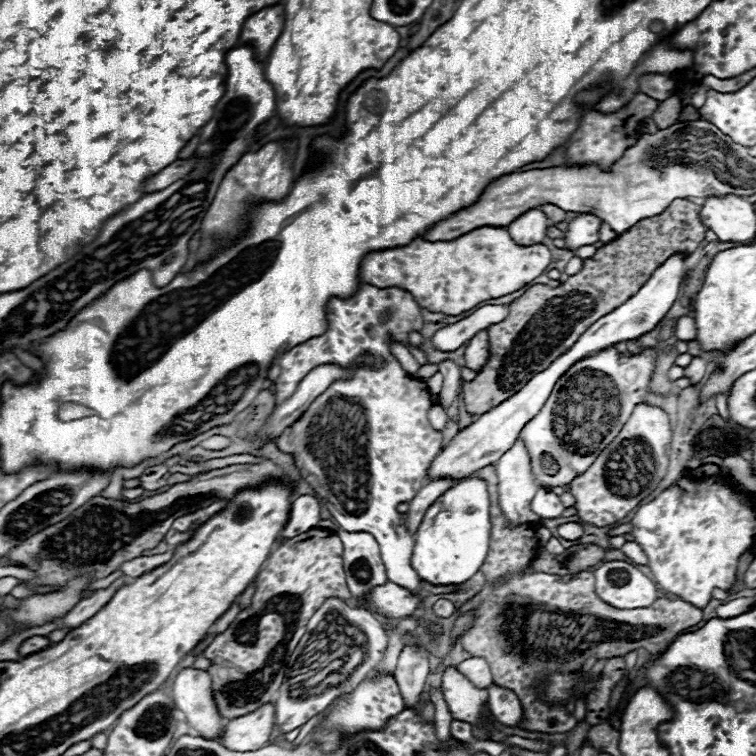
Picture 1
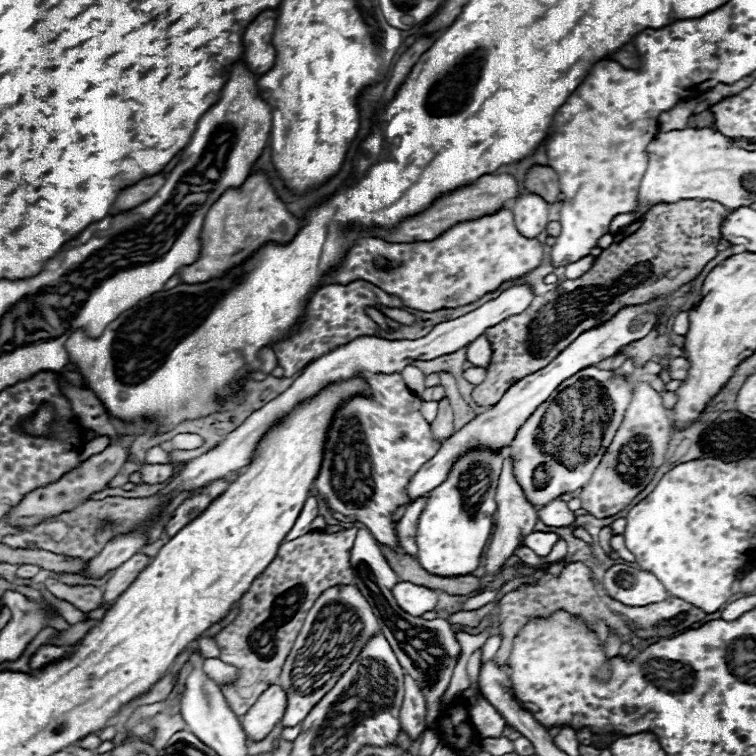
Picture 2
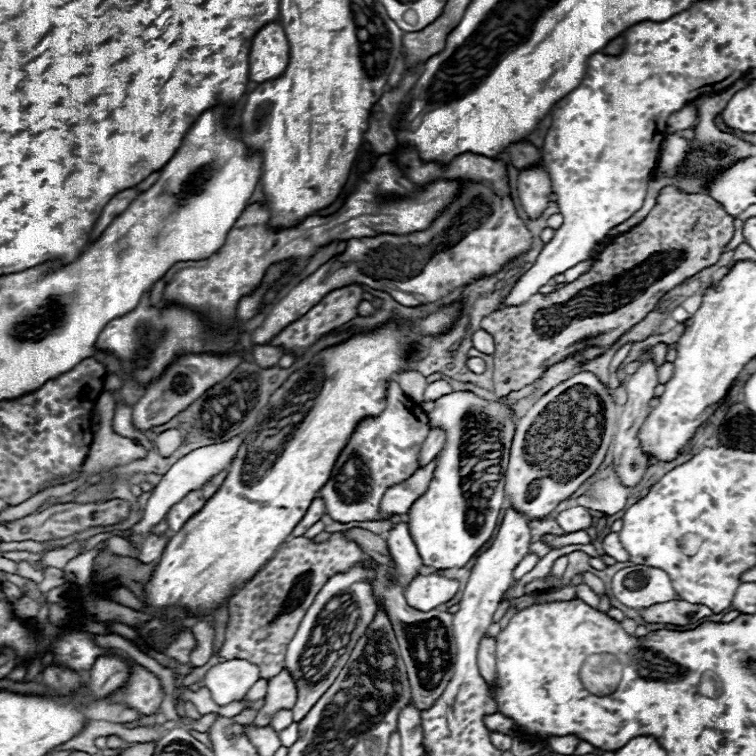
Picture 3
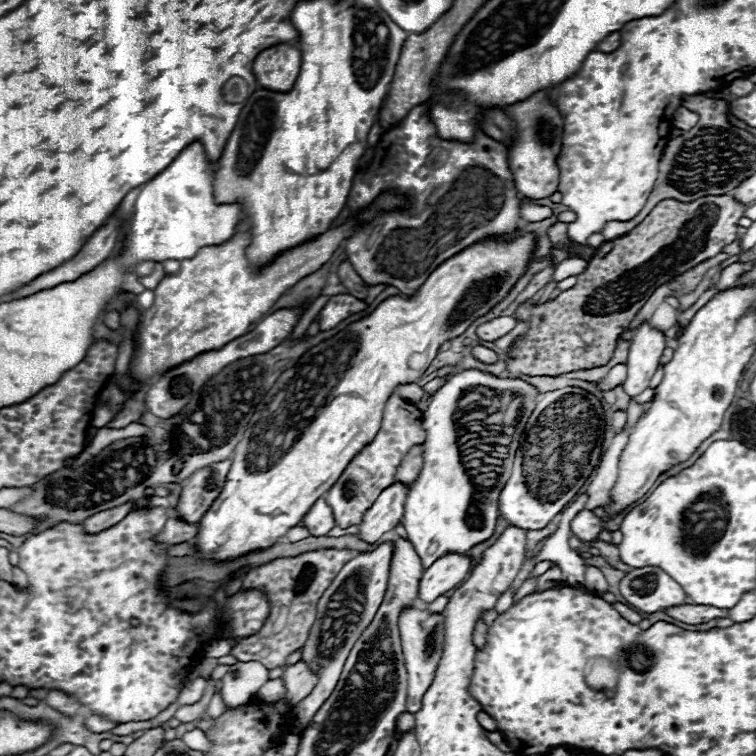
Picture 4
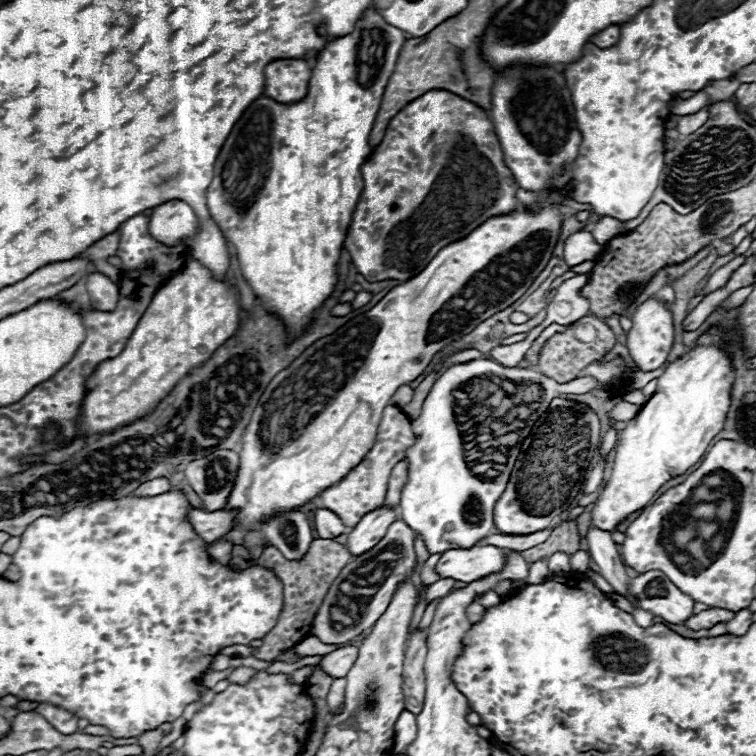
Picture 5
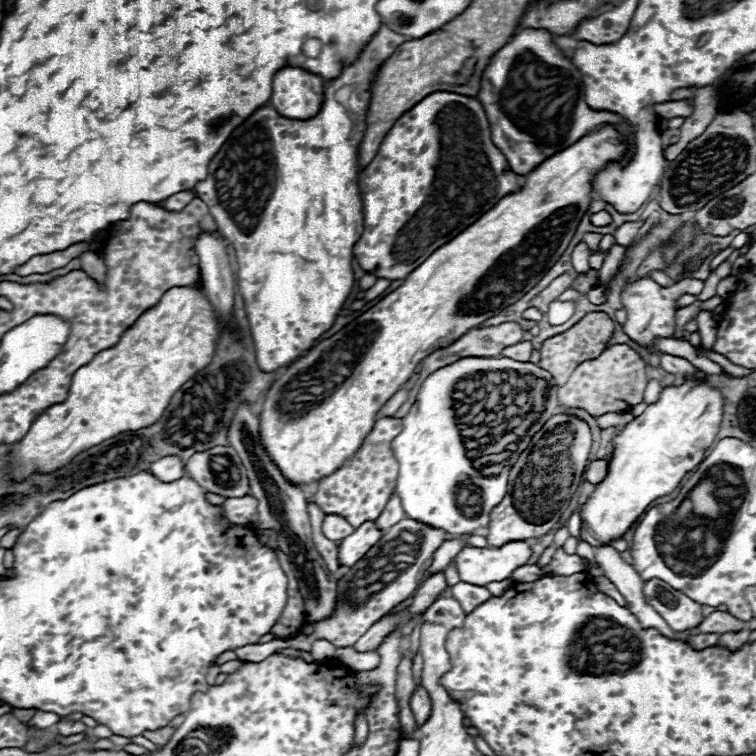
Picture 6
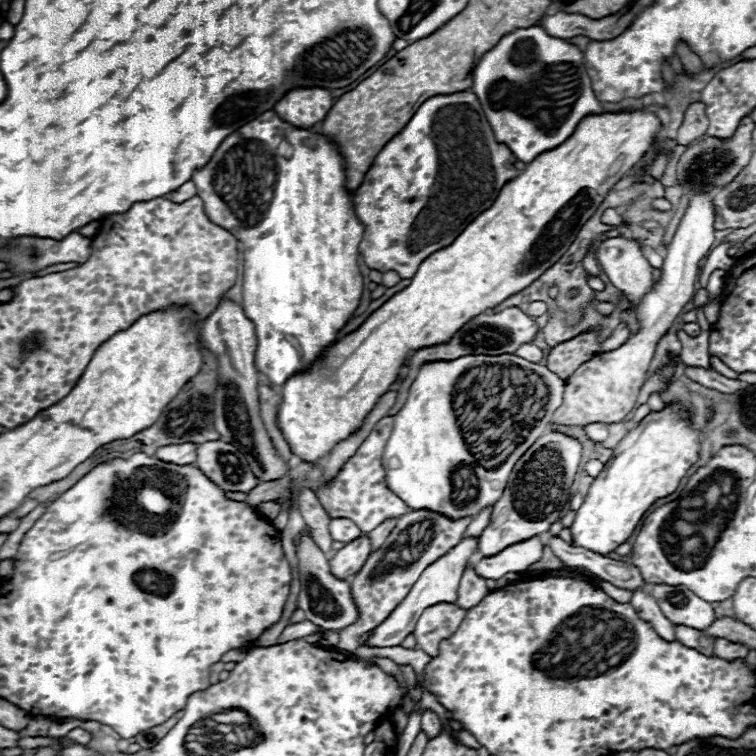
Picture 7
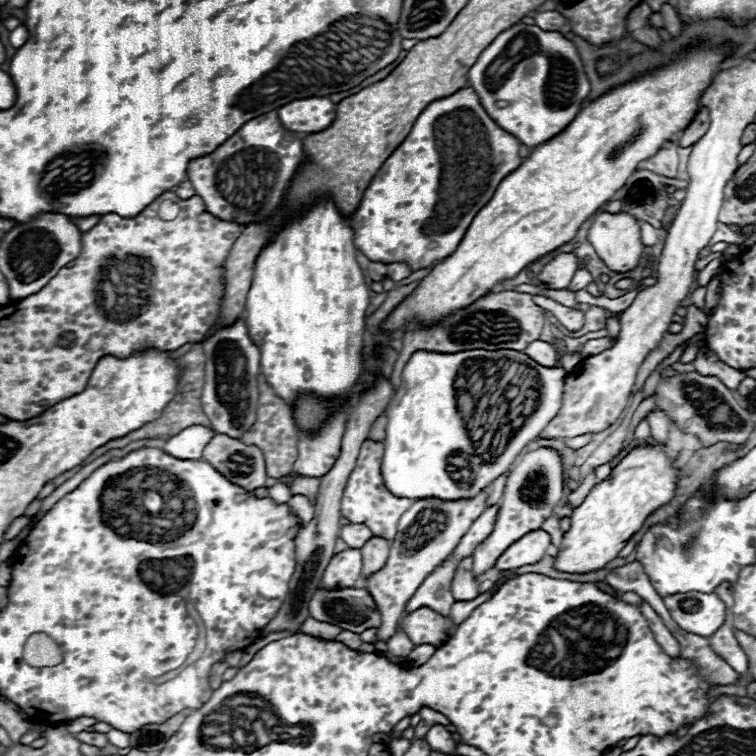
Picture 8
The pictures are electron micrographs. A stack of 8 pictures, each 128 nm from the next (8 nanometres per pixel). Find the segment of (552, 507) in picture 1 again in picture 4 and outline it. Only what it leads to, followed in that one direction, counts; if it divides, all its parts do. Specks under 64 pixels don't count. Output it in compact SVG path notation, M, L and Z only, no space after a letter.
M580 510L572 520L572 534L582 542L598 542L598 534L604 530L604 520L598 518L592 510Z

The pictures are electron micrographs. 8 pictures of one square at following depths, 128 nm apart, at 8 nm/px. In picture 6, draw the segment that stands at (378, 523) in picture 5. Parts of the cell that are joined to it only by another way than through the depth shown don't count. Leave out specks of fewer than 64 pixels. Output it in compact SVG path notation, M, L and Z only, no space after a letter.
M364 522L360 528L356 528L350 536L346 536L340 544L340 564L352 566L356 560L360 560L378 540L382 538L382 532L376 528L374 522Z

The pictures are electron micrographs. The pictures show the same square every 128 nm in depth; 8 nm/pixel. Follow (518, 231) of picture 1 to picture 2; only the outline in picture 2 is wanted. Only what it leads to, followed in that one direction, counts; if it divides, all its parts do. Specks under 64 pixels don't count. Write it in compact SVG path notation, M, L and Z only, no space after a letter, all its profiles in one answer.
M522 194L514 204L514 224L526 238L536 238L548 224L548 202L538 194Z

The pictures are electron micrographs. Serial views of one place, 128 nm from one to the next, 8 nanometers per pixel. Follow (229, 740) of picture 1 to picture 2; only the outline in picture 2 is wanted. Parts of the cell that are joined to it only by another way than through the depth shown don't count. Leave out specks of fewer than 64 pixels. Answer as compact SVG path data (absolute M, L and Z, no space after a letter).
M272 684L272 688L264 690L256 704L242 716L242 728L250 740L262 740L272 728L282 720L286 712L286 692L280 684Z

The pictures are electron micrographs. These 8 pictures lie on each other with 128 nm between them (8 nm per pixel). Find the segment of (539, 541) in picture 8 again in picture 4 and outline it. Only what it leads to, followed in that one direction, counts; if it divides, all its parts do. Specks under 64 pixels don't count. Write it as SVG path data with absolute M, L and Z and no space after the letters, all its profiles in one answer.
M448 554L436 560L430 568L424 570L420 580L418 598L430 604L436 596L446 594L458 586L472 572L472 558L466 554Z

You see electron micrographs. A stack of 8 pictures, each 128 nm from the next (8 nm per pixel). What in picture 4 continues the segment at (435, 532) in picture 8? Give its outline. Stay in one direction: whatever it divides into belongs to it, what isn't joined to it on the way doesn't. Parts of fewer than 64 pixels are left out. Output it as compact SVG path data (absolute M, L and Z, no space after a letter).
M382 542L376 550L352 558L348 564L344 564L344 568L338 572L334 582L322 594L316 610L316 622L310 630L306 644L302 646L302 654L304 654L302 660L308 660L312 668L320 672L320 682L310 692L310 696L306 696L304 700L300 700L300 704L294 706L296 728L300 730L306 728L312 722L314 714L324 704L324 700L328 700L328 696L334 692L352 646L376 616L376 610L380 608L386 594L392 554L394 554L394 542Z

